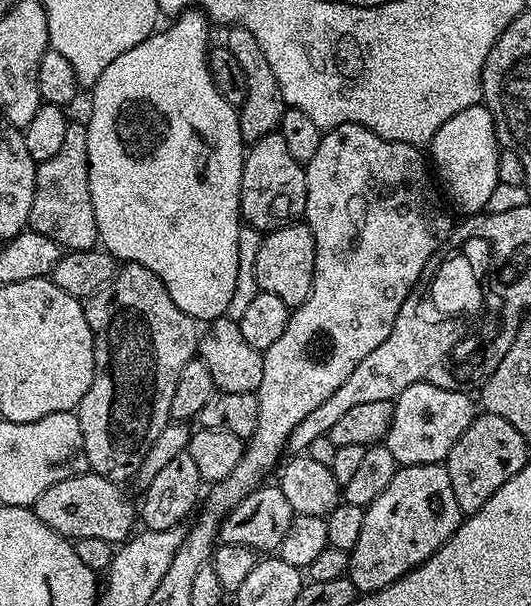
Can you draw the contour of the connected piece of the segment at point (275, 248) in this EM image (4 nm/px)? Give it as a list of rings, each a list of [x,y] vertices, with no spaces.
[[[296,221],[266,232],[260,241],[256,259],[256,281],[259,290],[274,293],[292,309],[309,297],[315,272],[315,238],[306,222]]]

